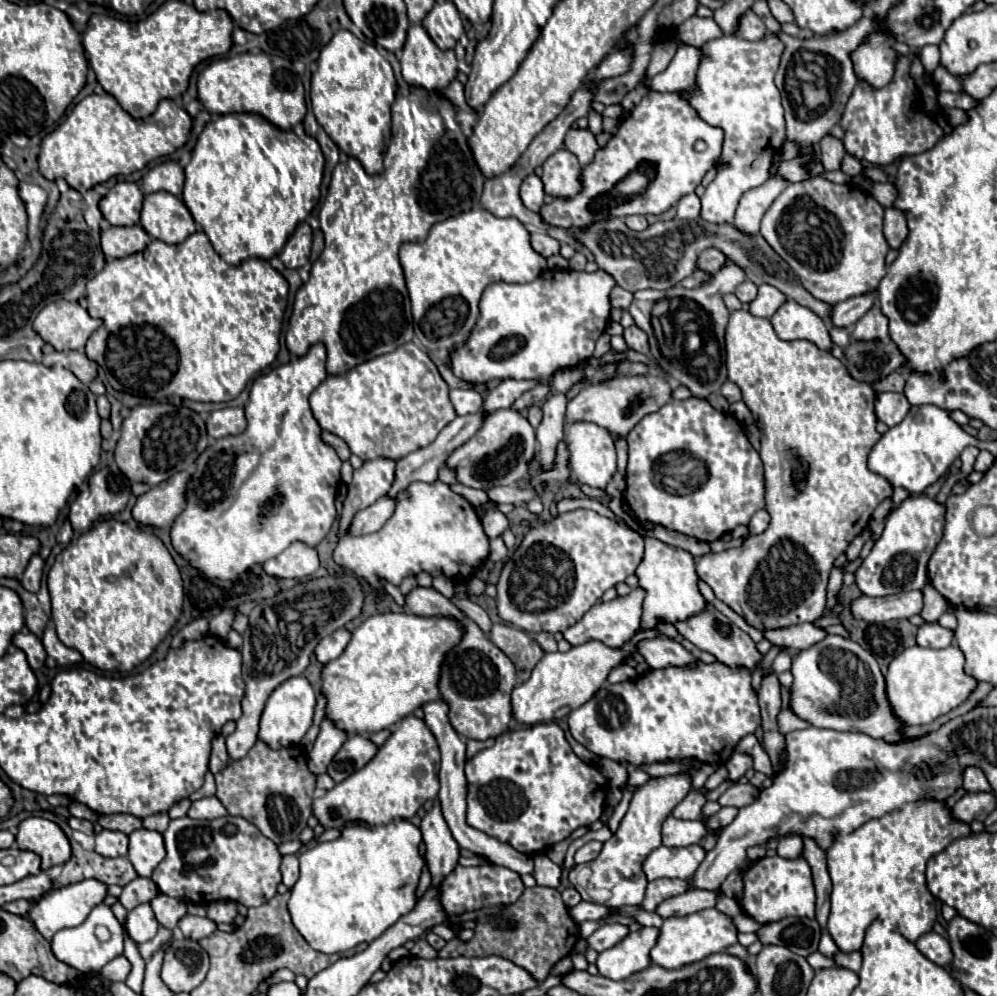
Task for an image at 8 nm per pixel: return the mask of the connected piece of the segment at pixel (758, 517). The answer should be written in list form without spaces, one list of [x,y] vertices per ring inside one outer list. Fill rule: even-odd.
[[[761,509],[761,511],[757,511],[753,517],[751,517],[751,521],[749,521],[749,535],[759,535],[759,533],[763,533],[765,529],[767,529],[767,525],[769,525],[769,513],[765,511],[765,509]]]

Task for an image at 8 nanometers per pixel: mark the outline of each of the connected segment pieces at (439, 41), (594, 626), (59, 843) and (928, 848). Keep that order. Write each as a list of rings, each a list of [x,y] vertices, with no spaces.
[[[437,1],[423,19],[423,27],[439,49],[453,49],[463,35],[463,23],[451,1]]]
[[[633,589],[627,597],[617,597],[613,601],[607,603],[597,603],[593,605],[579,623],[575,623],[573,627],[569,627],[563,637],[571,643],[571,645],[581,645],[589,639],[597,639],[609,647],[621,647],[625,641],[629,641],[633,637],[633,633],[639,629],[641,623],[641,603],[643,603],[643,589]]]
[[[29,817],[19,823],[17,847],[37,853],[43,859],[43,869],[63,865],[71,857],[71,845],[61,827],[49,819]]]
[[[925,797],[885,817],[871,819],[853,833],[835,837],[827,849],[827,865],[833,881],[827,931],[837,947],[845,953],[859,951],[865,929],[875,919],[881,919],[909,941],[917,941],[923,933],[931,931],[937,913],[935,897],[925,883],[925,865],[951,841],[969,833],[971,827],[955,821],[945,801]]]

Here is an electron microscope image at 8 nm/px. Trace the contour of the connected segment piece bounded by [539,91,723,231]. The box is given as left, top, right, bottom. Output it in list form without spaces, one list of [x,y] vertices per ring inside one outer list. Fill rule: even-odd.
[[[651,91],[649,95],[645,95],[641,99],[639,105],[635,105],[635,109],[619,123],[617,133],[611,137],[611,141],[601,147],[593,161],[589,165],[583,165],[581,169],[581,191],[575,197],[555,197],[551,203],[545,203],[543,209],[539,211],[539,217],[553,227],[561,227],[561,229],[589,229],[595,221],[605,221],[609,217],[627,217],[627,215],[661,215],[665,213],[669,207],[677,205],[681,197],[689,195],[695,191],[695,187],[701,183],[703,175],[715,165],[715,159],[721,155],[721,145],[723,145],[723,131],[717,127],[707,125],[703,119],[699,119],[699,115],[695,113],[695,109],[679,97],[679,93],[657,93]],[[703,139],[707,143],[707,149],[697,153],[693,149],[695,141]],[[641,167],[645,167],[645,171],[651,173],[651,179],[645,187],[645,191],[641,195],[635,195],[633,199],[621,203],[621,205],[613,205],[613,207],[601,207],[601,197],[605,193],[609,193],[617,181],[621,181],[623,177],[627,177],[633,171],[639,171]]]

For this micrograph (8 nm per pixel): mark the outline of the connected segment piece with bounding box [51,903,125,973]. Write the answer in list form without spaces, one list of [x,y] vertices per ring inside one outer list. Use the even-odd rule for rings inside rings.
[[[105,903],[97,905],[91,915],[87,917],[87,921],[79,927],[71,927],[71,929],[61,929],[53,935],[51,939],[51,951],[55,953],[55,957],[59,961],[63,961],[65,965],[81,971],[81,973],[91,973],[91,971],[101,971],[109,961],[113,961],[115,957],[123,955],[123,927],[121,923],[115,919],[111,907],[107,907]],[[103,925],[109,929],[109,939],[107,941],[99,941],[95,937],[95,929]]]

